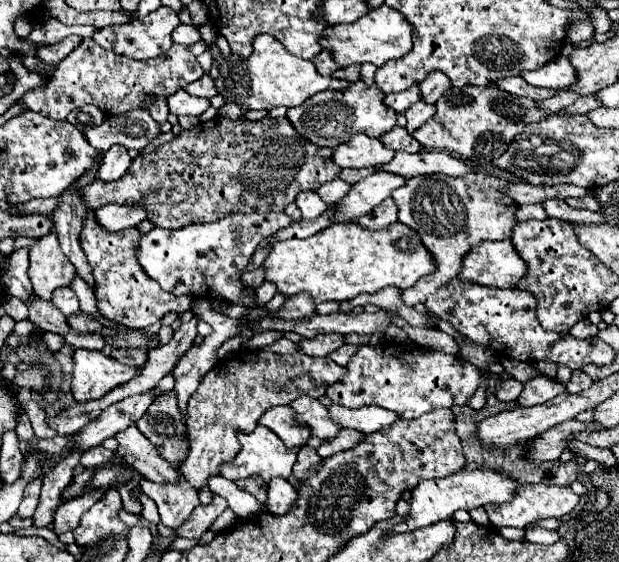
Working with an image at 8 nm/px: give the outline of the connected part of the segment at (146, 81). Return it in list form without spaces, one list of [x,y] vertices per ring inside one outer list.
[[[84,39],[80,47],[76,47],[64,61],[60,61],[60,65],[56,65],[48,85],[30,89],[18,103],[30,111],[36,111],[52,119],[66,119],[66,115],[72,109],[78,109],[86,103],[100,107],[100,111],[104,111],[106,115],[122,115],[126,111],[140,107],[140,101],[144,101],[144,93],[156,93],[156,105],[152,105],[150,113],[154,121],[162,125],[164,121],[168,121],[166,99],[184,85],[200,79],[202,75],[204,69],[190,53],[190,49],[184,45],[174,43],[168,53],[162,53],[156,59],[134,61],[102,49],[92,39]]]

